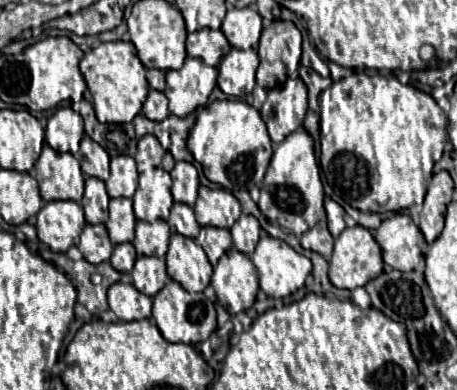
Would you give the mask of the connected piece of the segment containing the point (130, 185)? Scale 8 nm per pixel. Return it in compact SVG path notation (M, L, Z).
M118 155L110 161L110 179L106 189L110 197L132 197L138 187L136 161L128 155Z

